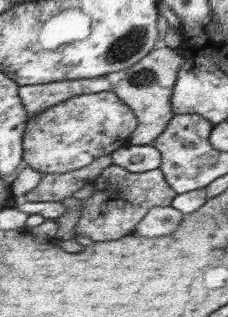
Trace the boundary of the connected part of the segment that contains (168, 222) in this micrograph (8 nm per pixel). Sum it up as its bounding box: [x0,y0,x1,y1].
[128,206,183,237]

